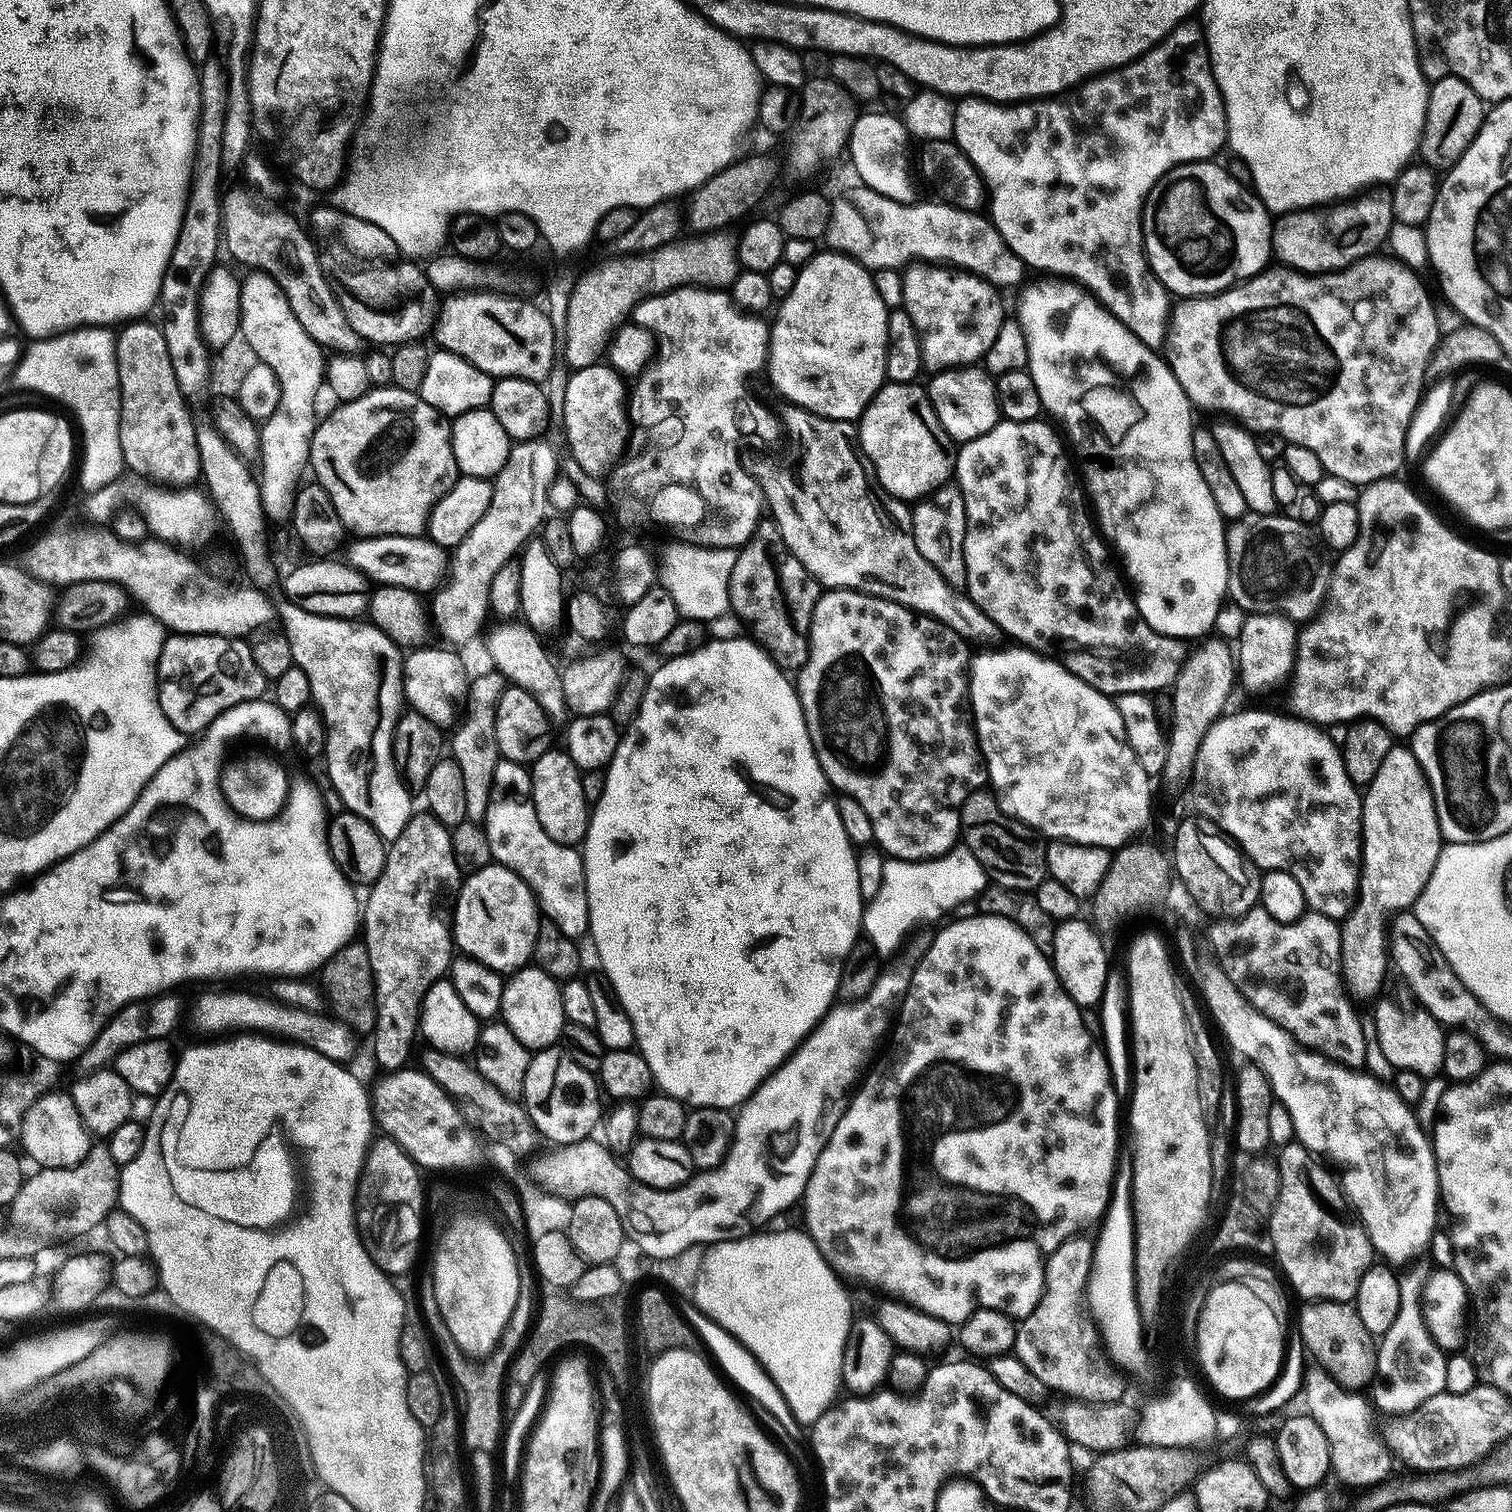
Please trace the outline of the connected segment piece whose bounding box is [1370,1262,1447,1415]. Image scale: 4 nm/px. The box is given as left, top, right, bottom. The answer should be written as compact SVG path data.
M1420 1262L1406 1278L1398 1274L1398 1315L1377 1345L1377 1377L1370 1388L1373 1405L1377 1405L1387 1415L1413 1412L1422 1402L1445 1391L1447 1355L1430 1338L1425 1326L1423 1304L1420 1303L1431 1270L1430 1262Z

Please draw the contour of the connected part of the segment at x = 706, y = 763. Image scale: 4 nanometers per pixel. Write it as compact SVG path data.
M751 638L745 640L712 640L709 639L701 648L685 656L673 656L663 661L664 665L655 673L649 675L646 694L642 698L642 706L631 724L623 729L620 744L612 760L604 772L606 790L602 790L602 798L591 809L588 821L588 832L584 836L582 855L584 858L584 873L586 874L586 894L590 906L590 922L588 934L594 938L601 958L599 971L610 978L614 986L614 994L618 994L618 1002L622 1002L622 1010L630 1018L636 1035L635 1047L642 1058L646 1058L646 1066L650 1066L655 1087L665 1096L672 1096L685 1106L692 1108L726 1108L735 1109L744 1103L761 1082L780 1067L804 1039L815 1030L820 1019L833 1007L838 996L838 982L844 969L844 960L850 950L862 936L862 921L864 918L865 899L858 890L858 866L856 865L857 849L850 842L842 821L838 819L836 796L828 783L826 774L820 768L818 758L814 754L814 746L810 742L810 734L806 730L806 718L796 693L796 685L786 675L783 668L778 667L767 652Z

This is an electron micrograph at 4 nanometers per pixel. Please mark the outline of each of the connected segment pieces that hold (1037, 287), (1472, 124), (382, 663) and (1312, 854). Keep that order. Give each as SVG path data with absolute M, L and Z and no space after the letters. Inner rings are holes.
M1067 278L1036 279L1040 280L1034 281L1033 284L1025 283L1019 289L1019 292L1021 291L1020 305L1014 312L1015 319L1019 320L1022 326L1022 334L1026 334L1026 350L1028 351L1026 371L1034 378L1034 386L1038 386L1038 398L1042 398L1044 412L1053 416L1051 419L1062 429L1074 456L1074 451L1076 451L1076 456L1080 459L1078 472L1082 480L1082 475L1084 475L1085 481L1083 480L1083 483L1086 485L1087 499L1094 509L1095 523L1098 525L1103 539L1111 547L1112 544L1116 547L1116 552L1120 555L1121 562L1124 563L1125 569L1123 568L1123 571L1126 576L1126 571L1128 571L1129 577L1127 576L1127 579L1130 584L1130 579L1132 579L1133 585L1131 584L1131 587L1134 589L1134 599L1136 609L1140 612L1140 619L1146 621L1149 628L1163 636L1178 637L1183 640L1205 637L1209 633L1207 631L1215 624L1216 620L1218 621L1220 608L1226 603L1228 596L1228 551L1224 541L1226 535L1224 515L1220 513L1218 506L1214 506L1214 497L1211 496L1210 489L1207 488L1206 482L1198 470L1198 462L1194 462L1192 457L1192 430L1194 427L1192 412L1194 413L1194 406L1188 400L1186 390L1182 390L1182 386L1178 386L1178 378L1174 378L1167 359L1157 349L1146 347L1122 321L1114 318L1114 314L1107 312L1088 289L1077 284L1075 280Z
M1447 76L1435 81L1428 90L1426 122L1420 135L1418 156L1423 163L1433 170L1447 170L1457 164L1466 154L1470 142L1484 125L1486 115L1485 101L1462 78Z
M287 598L277 599L274 604L275 613L278 615L278 622L280 620L282 631L286 634L286 638L290 642L290 654L292 655L293 665L301 668L306 674L306 678L310 678L310 690L312 691L311 703L320 709L320 716L324 719L326 726L326 742L324 743L324 755L322 757L323 763L328 763L328 780L332 783L334 791L340 795L340 800L347 811L358 814L362 818L366 818L366 822L370 822L370 826L374 826L374 830L378 830L378 834L385 842L394 841L402 830L405 830L406 824L413 816L414 807L412 807L412 800L414 800L413 793L408 791L404 784L403 778L400 776L400 771L396 769L396 763L392 761L392 729L396 727L402 715L402 709L405 707L406 701L404 698L404 656L400 645L395 644L393 640L385 634L382 629L377 628L371 622L361 622L356 618L349 618L340 620L337 616L319 616L318 614L310 614L310 610L302 610L302 606L293 604Z
M1231 712L1212 723L1198 746L1190 797L1197 810L1217 824L1212 826L1233 841L1257 869L1290 873L1302 886L1304 903L1311 911L1343 921L1358 899L1362 863L1362 796L1346 774L1343 751L1323 727L1291 714Z

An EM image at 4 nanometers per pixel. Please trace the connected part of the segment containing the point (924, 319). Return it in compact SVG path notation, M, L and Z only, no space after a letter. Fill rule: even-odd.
M928 262L913 263L903 273L903 278L904 302L902 306L906 314L910 314L910 322L914 322L920 335L924 368L927 371L930 370L929 373L935 374L943 372L945 368L963 368L983 361L986 350L990 350L1006 318L1004 304L1000 301L1001 293L996 285L980 276L975 276L973 272L966 272L951 266L933 266Z

